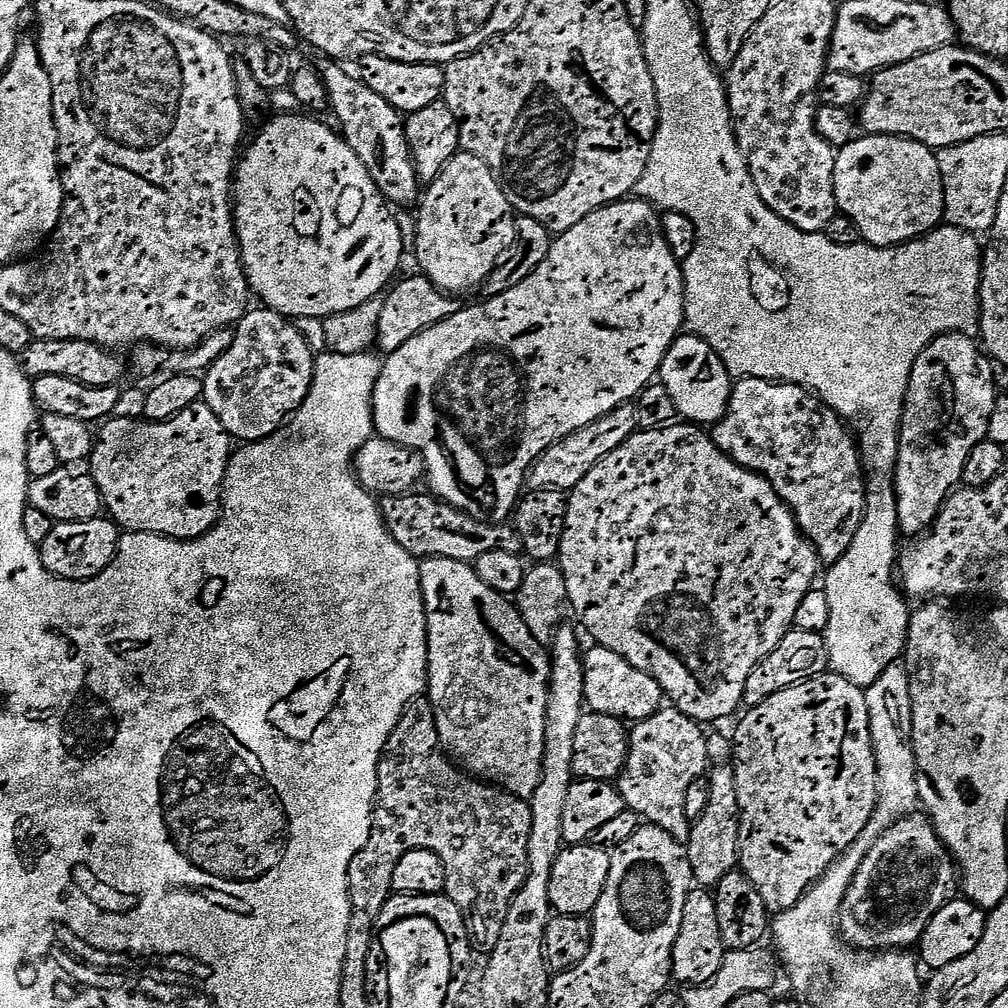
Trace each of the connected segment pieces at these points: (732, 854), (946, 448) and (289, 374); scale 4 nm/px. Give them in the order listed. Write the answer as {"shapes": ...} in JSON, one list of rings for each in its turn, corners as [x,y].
{"shapes":[[[[731,764],[713,765],[707,775],[709,801],[706,810],[691,823],[691,834],[685,843],[693,881],[699,887],[714,888],[726,874],[739,865],[740,803],[738,802],[736,770]]],[[[960,330],[946,332],[926,345],[914,362],[908,393],[904,399],[904,417],[900,423],[900,463],[896,501],[901,533],[920,534],[932,527],[932,522],[943,508],[945,500],[964,479],[964,467],[970,450],[988,435],[988,423],[996,405],[998,389],[996,380],[992,377],[993,361],[985,355],[981,345],[973,340],[963,336]]],[[[267,306],[254,308],[240,317],[234,328],[232,344],[202,376],[203,403],[208,404],[214,414],[218,414],[218,422],[222,422],[229,434],[240,442],[263,440],[281,427],[308,396],[314,371],[314,351],[304,341],[303,334],[292,325],[295,323]]]]}

